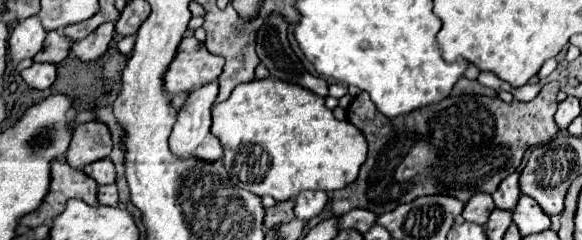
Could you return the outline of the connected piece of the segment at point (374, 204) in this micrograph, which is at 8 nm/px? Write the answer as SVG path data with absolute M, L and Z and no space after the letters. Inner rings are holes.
M549 82L529 102L507 104L487 96L449 96L393 120L379 114L369 94L361 92L351 100L347 118L365 134L369 156L359 178L351 186L335 190L333 214L341 216L355 208L381 214L425 194L451 194L463 202L475 192L493 194L499 182L521 166L527 148L549 142L559 132L553 120L557 92L559 82ZM431 136L433 144L427 140ZM395 188L399 188L397 196L393 196Z

